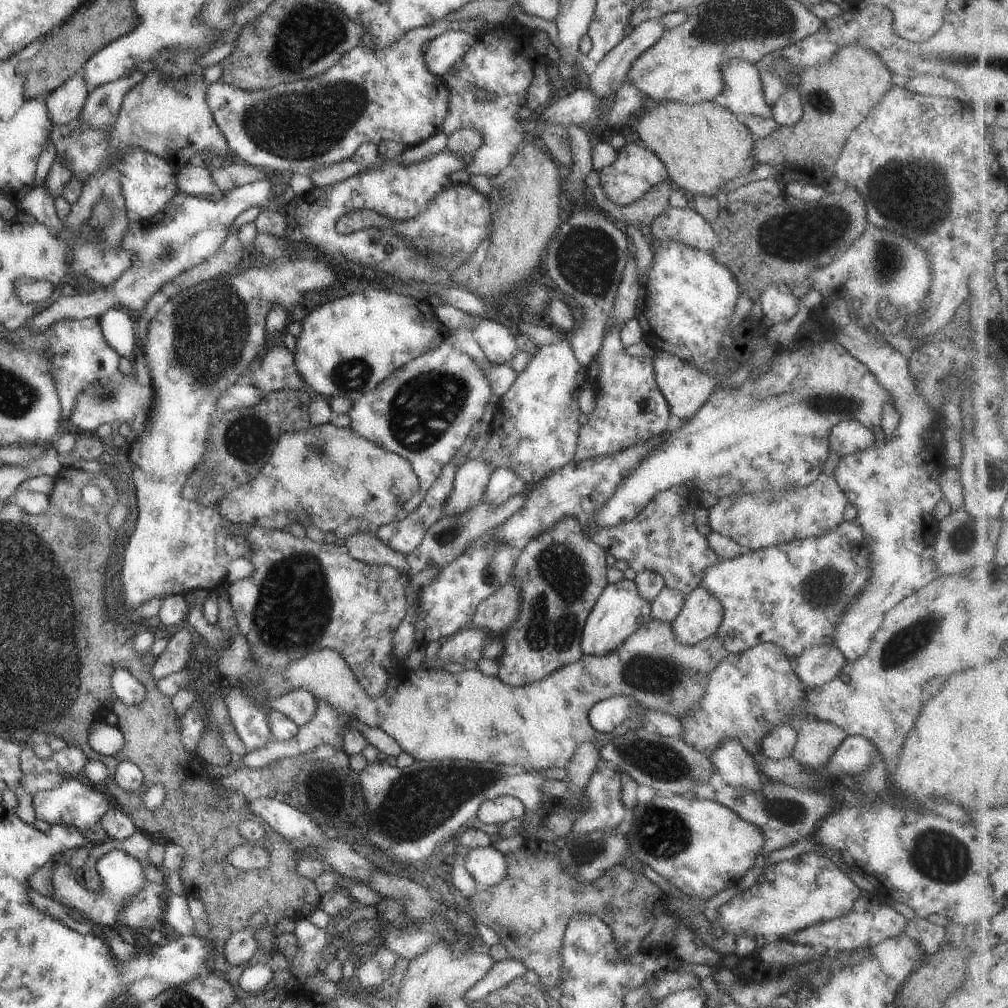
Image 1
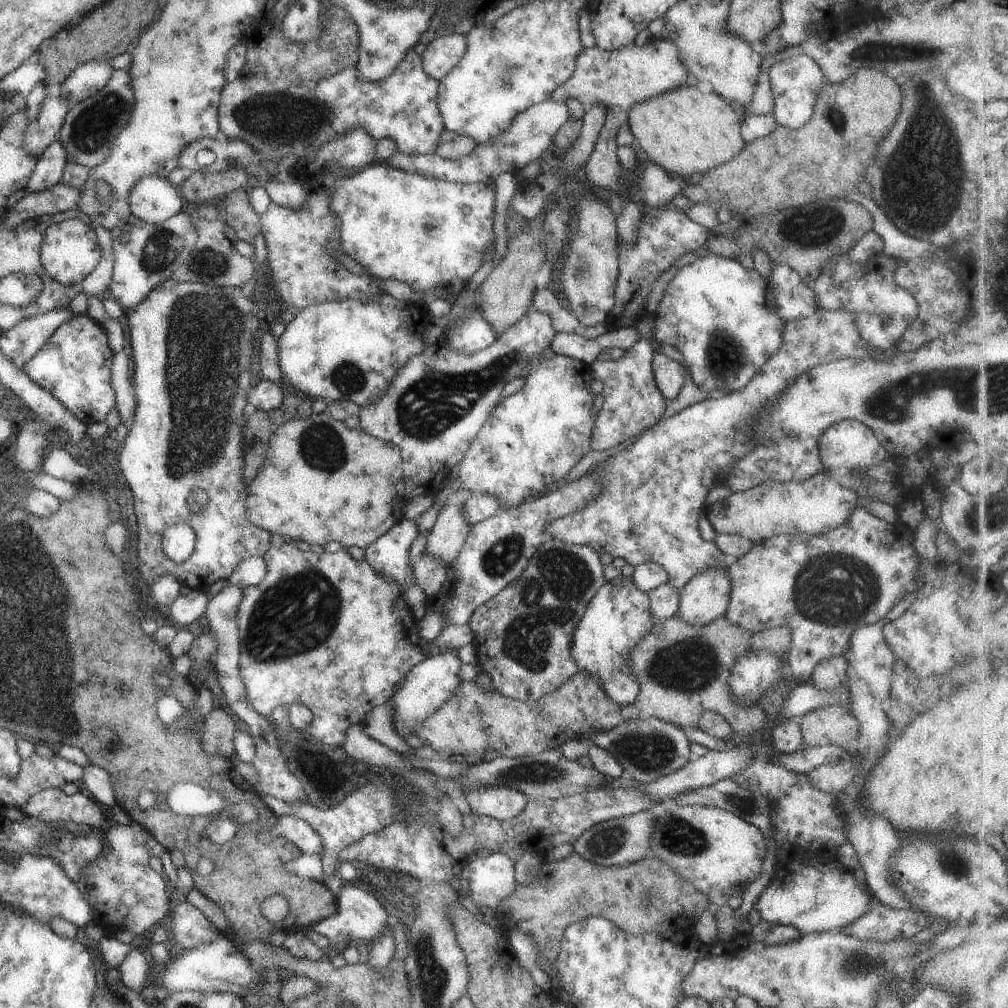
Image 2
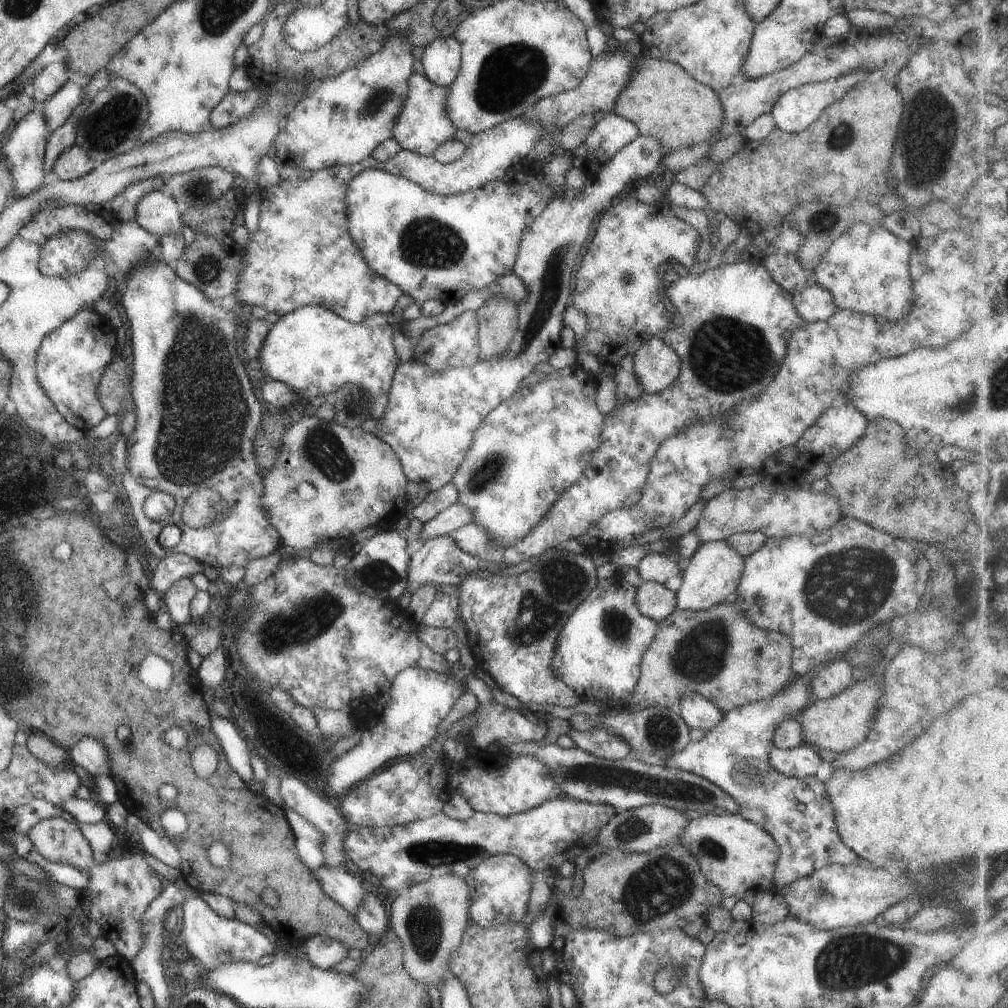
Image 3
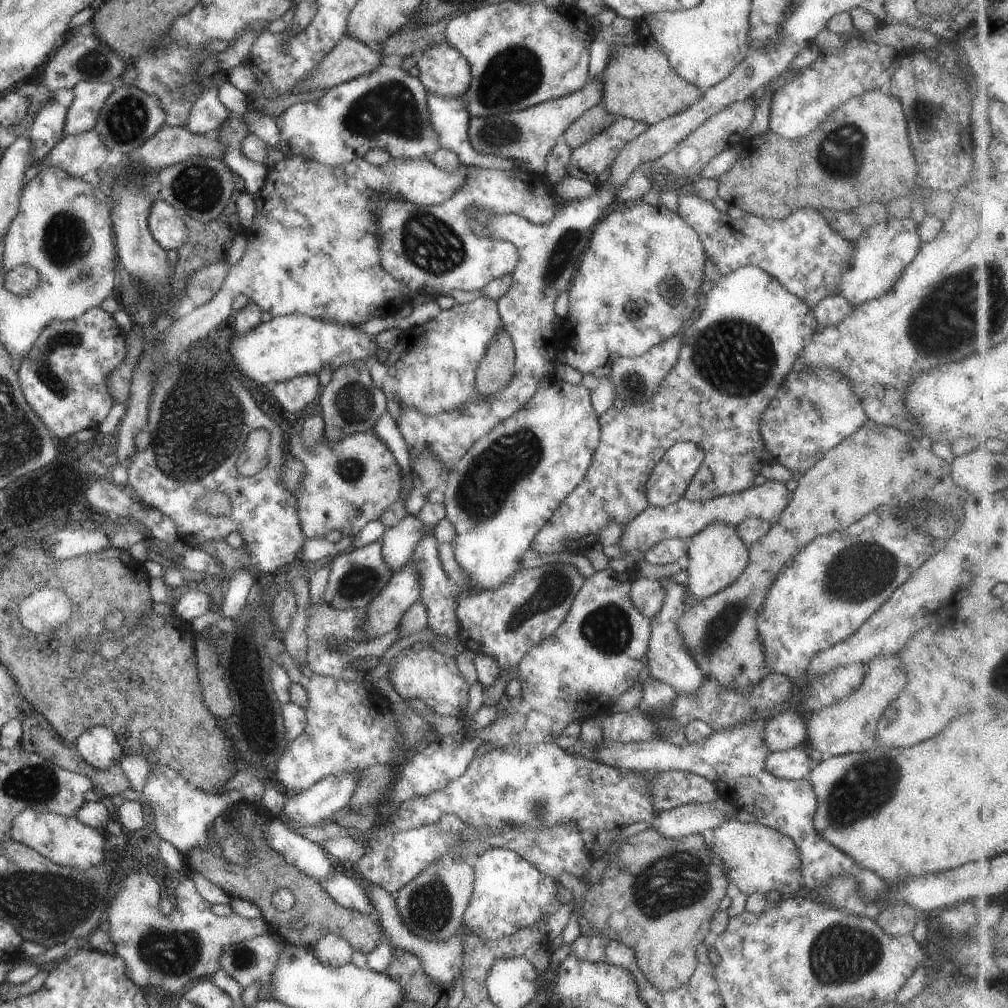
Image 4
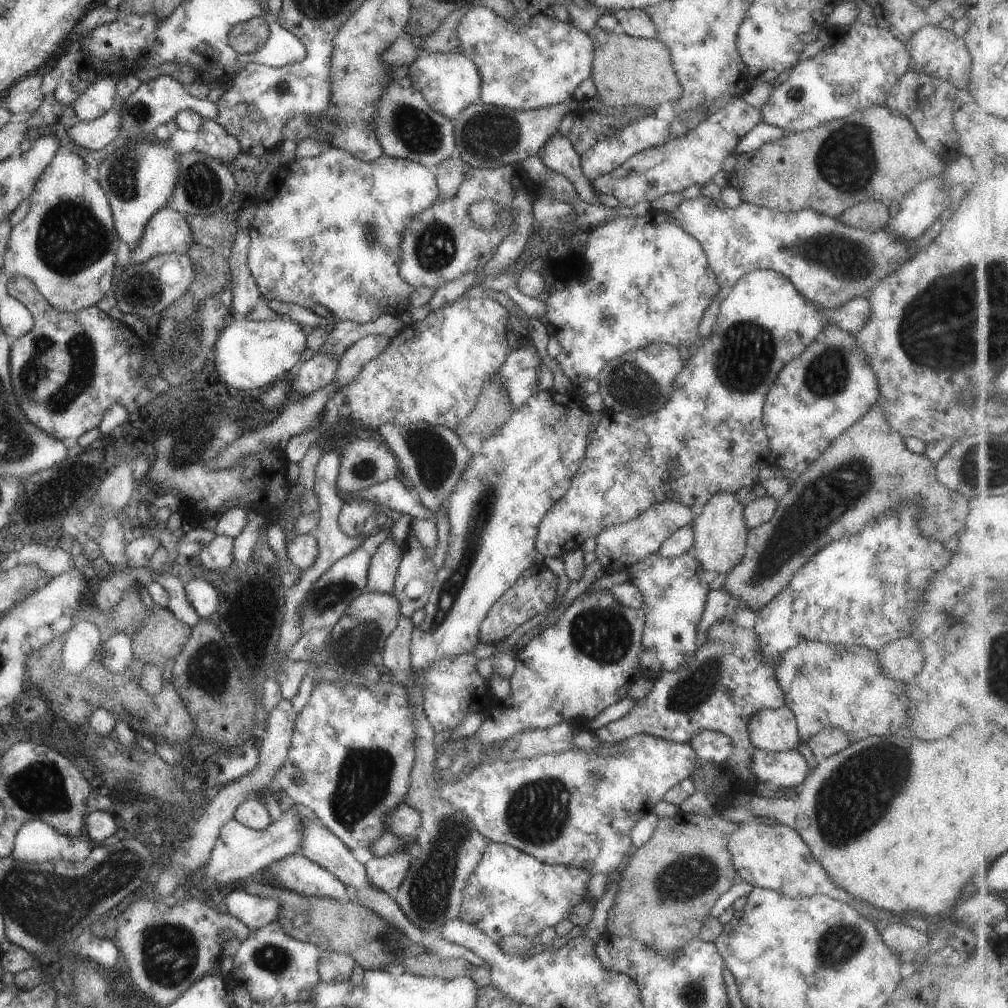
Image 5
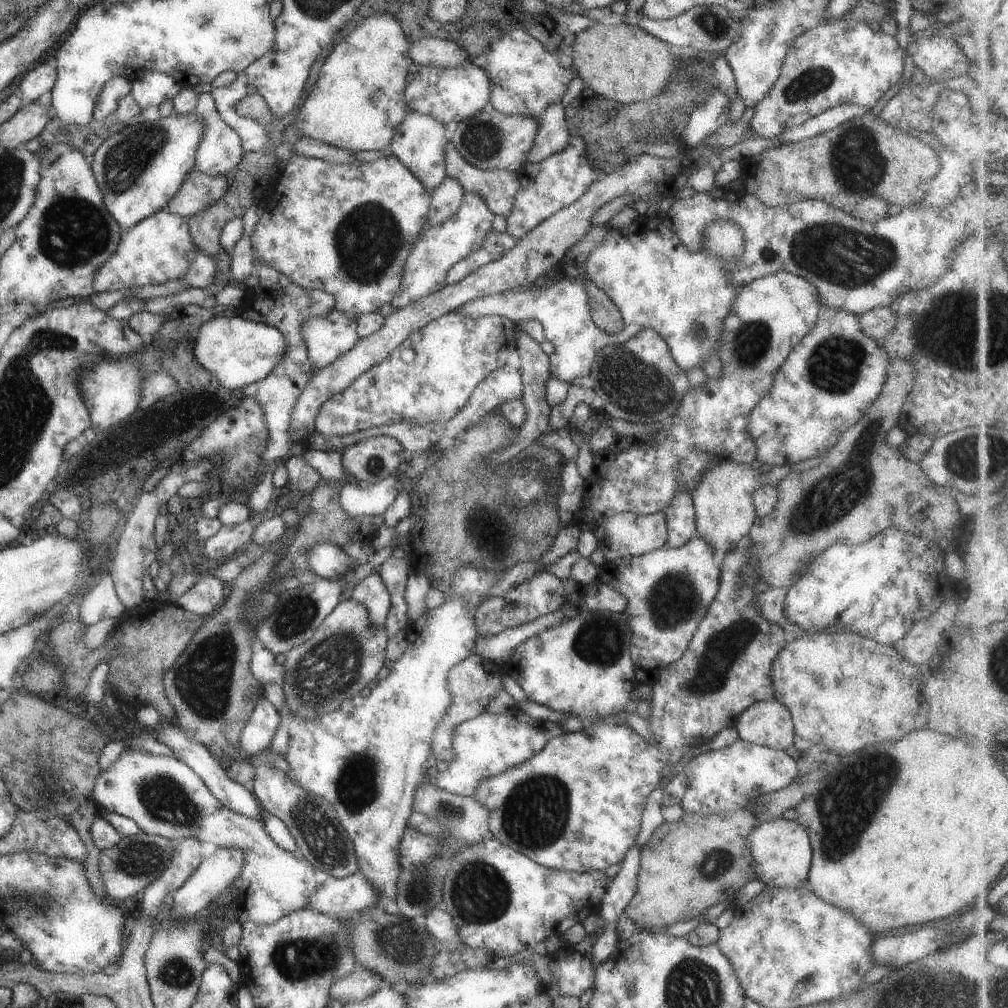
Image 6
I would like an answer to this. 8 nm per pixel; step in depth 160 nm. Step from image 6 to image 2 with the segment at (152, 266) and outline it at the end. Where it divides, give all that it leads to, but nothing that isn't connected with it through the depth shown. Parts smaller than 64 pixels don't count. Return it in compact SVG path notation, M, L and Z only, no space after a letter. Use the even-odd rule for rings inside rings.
M157 175L141 177L132 185L127 200L128 209L135 218L154 225L186 208L177 188Z

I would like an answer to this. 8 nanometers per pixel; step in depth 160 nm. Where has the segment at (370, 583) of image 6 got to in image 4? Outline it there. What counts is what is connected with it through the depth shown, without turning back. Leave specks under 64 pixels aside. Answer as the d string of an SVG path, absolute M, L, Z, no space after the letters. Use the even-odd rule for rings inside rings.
M413 515L405 516L395 526L385 529L379 542L381 544L381 559L384 560L388 570L393 574L402 570L417 544L422 539L433 537L433 530L434 526L427 529Z

